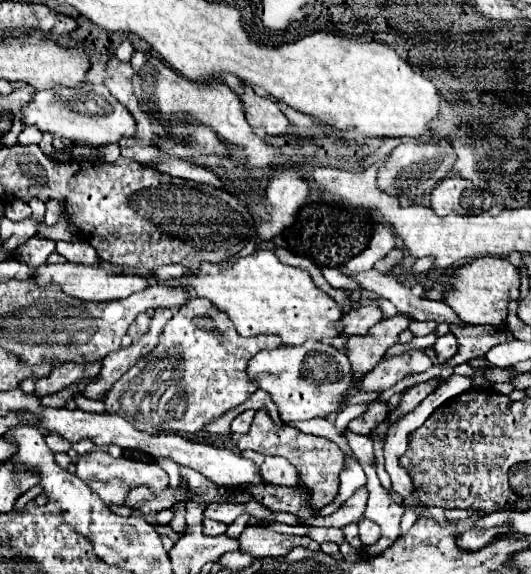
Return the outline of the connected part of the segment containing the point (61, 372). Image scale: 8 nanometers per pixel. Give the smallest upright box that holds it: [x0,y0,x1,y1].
[36,363,102,395]

